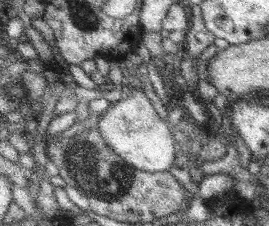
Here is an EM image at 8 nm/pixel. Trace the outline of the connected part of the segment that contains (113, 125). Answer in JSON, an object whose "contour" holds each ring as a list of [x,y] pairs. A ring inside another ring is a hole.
{"contour":[[[133,89],[125,100],[115,103],[103,115],[98,125],[108,144],[121,154],[129,165],[149,173],[169,172],[176,162],[178,143],[171,137],[171,129],[151,107],[143,89]]]}

